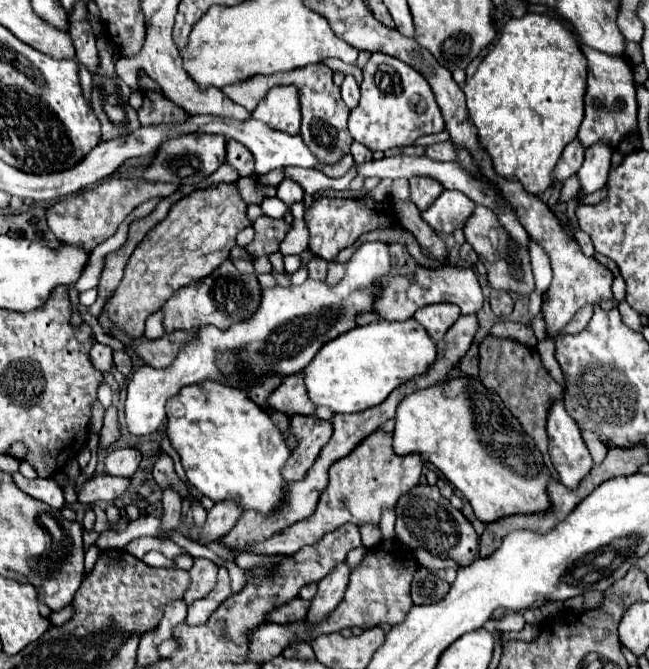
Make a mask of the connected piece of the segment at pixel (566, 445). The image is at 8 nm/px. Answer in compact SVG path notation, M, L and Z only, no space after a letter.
M552 401L546 417L548 455L560 481L566 487L576 487L594 465L590 451L580 435L580 427L564 409L564 401Z

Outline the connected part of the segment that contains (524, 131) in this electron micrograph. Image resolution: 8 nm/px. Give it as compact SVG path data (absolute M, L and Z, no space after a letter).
M526 13L524 17L510 19L506 23L494 49L482 59L478 71L462 85L470 119L478 129L480 147L490 157L496 175L504 179L518 179L530 195L540 195L552 187L552 171L562 155L562 149L576 137L584 117L586 75L588 65L576 43L576 35L560 21L546 15Z

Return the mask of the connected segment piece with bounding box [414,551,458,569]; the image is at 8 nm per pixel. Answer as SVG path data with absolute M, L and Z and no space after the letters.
M414 551L416 561L426 567L426 569L446 569L446 567L454 567L458 569L458 565L454 565L454 561L446 561L446 559L438 559L434 555L430 555L428 551Z

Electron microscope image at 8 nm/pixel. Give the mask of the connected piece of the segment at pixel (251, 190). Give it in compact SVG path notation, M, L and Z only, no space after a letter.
M254 176L240 177L234 185L238 187L238 193L240 193L240 197L242 197L246 203L256 203L256 205L260 205L264 197L274 197L274 195L276 195L276 189L274 189L274 187L256 189L257 178Z

